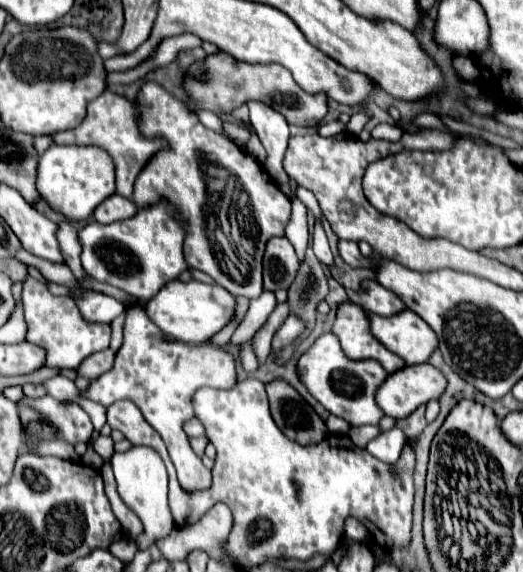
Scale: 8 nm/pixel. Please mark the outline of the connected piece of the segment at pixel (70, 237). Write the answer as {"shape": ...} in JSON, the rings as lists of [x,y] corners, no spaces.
{"shape":[[[63,221],[57,227],[59,227],[57,229],[57,241],[59,241],[59,249],[61,249],[65,265],[71,269],[76,279],[86,278],[87,274],[81,265],[81,243],[77,237],[77,229],[69,221]]]}

